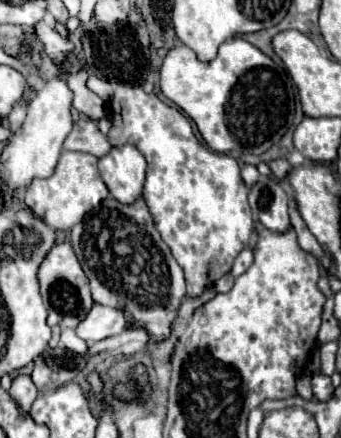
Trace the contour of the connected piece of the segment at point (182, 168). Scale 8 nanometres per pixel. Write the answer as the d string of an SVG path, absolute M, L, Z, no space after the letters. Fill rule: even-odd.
M119 85L109 99L109 119L111 129L107 139L113 147L133 145L141 151L147 161L147 181L143 189L143 199L151 211L155 229L161 233L163 241L169 245L177 263L185 273L187 297L199 297L209 285L231 271L233 259L241 249L249 245L253 233L251 207L247 203L249 187L243 183L239 165L231 155L215 153L201 145L195 137L189 119L175 107L163 103L155 93L145 93L135 85Z

